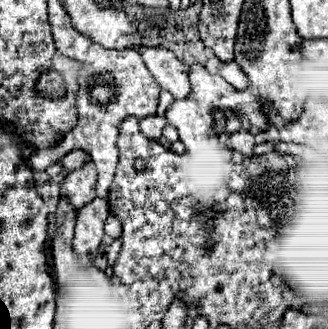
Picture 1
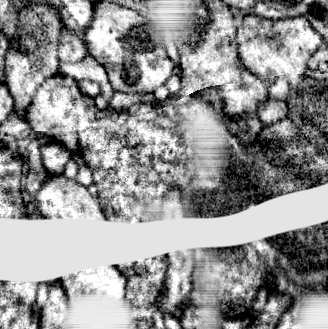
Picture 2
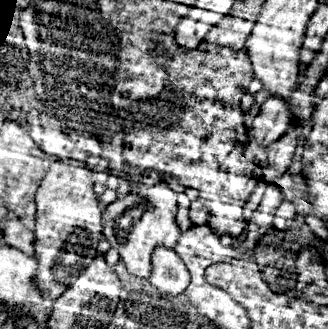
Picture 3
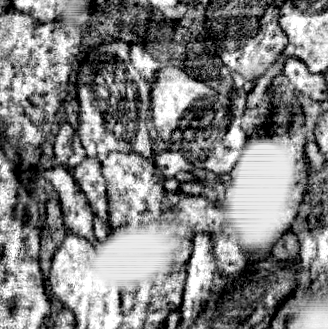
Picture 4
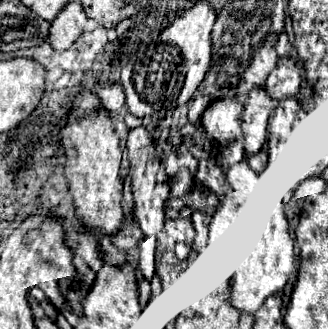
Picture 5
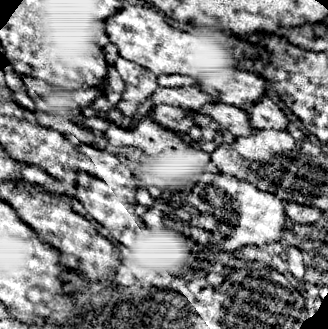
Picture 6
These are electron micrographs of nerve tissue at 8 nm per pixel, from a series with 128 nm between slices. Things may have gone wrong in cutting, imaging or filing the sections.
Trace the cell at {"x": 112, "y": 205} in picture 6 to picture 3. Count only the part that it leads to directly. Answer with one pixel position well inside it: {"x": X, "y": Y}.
{"x": 216, "y": 0}

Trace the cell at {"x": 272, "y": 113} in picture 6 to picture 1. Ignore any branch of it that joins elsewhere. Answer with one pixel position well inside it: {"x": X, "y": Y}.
{"x": 77, "y": 159}

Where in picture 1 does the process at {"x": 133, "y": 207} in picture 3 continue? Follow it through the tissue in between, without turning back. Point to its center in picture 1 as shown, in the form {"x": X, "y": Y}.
{"x": 192, "y": 117}

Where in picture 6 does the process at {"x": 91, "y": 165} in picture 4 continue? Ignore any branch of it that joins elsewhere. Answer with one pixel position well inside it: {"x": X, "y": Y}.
{"x": 233, "y": 119}

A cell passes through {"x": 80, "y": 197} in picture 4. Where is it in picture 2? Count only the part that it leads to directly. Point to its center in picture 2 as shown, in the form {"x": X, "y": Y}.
{"x": 55, "y": 156}

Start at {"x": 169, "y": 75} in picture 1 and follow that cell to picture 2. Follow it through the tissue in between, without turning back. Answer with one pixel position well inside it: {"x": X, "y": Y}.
{"x": 81, "y": 9}

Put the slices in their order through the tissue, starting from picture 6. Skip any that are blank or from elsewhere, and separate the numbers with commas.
6, 5, 4, 2, 3, 1

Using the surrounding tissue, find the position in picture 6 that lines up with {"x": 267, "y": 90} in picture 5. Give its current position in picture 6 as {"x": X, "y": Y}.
{"x": 232, "y": 111}

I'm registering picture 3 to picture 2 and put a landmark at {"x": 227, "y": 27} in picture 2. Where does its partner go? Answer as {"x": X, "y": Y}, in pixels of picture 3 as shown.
{"x": 45, "y": 214}

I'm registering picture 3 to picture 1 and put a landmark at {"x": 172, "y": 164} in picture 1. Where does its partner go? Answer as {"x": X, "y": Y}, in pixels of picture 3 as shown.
{"x": 188, "y": 170}

